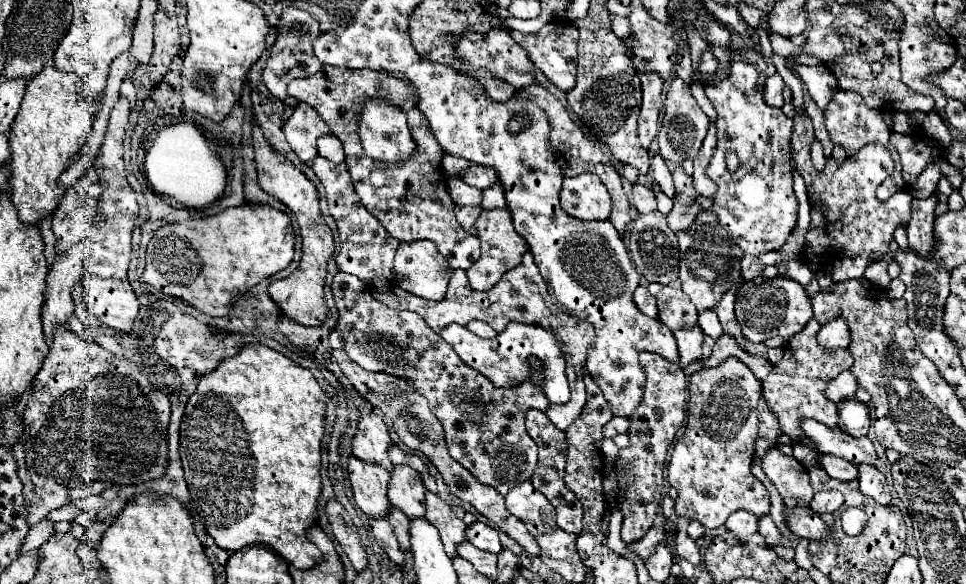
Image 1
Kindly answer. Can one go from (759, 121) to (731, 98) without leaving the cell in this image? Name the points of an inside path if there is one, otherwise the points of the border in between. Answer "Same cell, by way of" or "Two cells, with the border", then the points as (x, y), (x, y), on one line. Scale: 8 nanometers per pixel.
Same cell, by way of (745, 109)

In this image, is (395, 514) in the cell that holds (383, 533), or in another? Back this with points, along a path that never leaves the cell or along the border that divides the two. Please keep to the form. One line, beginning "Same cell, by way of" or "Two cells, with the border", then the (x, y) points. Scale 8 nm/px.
Two cells, with the border (387, 518), (388, 523), (390, 523), (390, 525), (392, 526), (393, 532), (396, 534), (400, 549), (405, 552)

